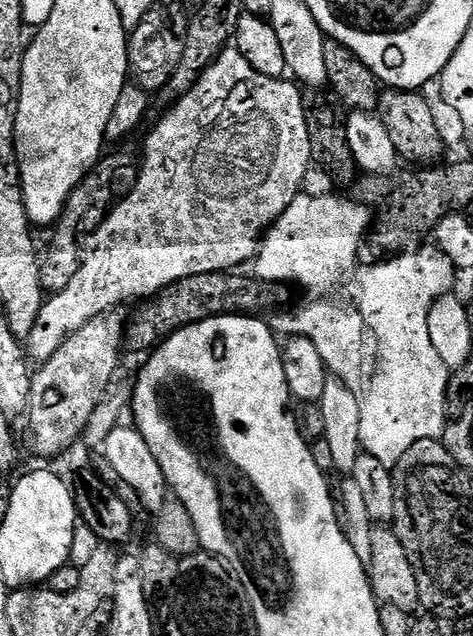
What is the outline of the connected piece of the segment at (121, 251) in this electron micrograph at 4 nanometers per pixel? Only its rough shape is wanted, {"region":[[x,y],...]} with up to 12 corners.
{"region":[[226,47],[27,338],[237,271],[302,192],[307,101]]}

